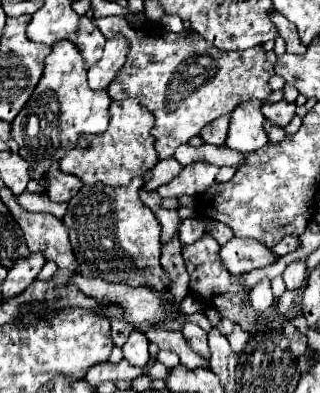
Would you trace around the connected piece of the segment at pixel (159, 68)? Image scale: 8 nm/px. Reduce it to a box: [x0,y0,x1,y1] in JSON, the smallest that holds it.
[92,17,276,159]

